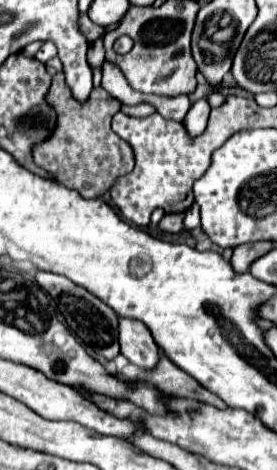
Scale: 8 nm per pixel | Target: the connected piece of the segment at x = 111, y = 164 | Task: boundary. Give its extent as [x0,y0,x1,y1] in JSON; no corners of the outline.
[33,73,135,199]

